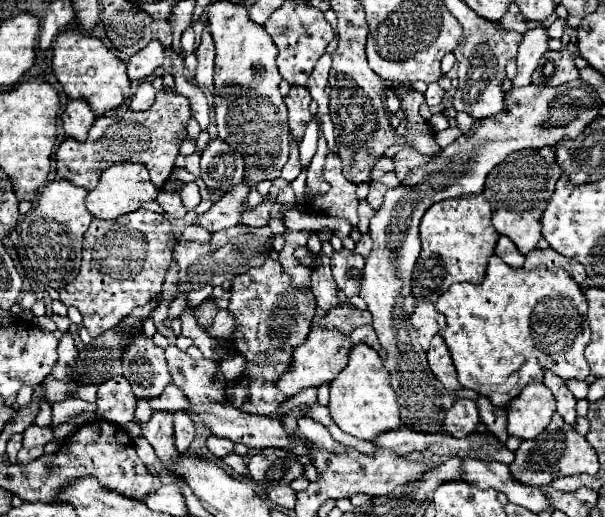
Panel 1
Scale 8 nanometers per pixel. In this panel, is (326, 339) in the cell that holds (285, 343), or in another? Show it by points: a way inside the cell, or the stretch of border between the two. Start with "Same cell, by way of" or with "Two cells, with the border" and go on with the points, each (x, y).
Two cells, with the border (285, 371), (289, 370), (290, 364), (293, 362), (293, 351), (306, 341), (311, 325), (316, 320)

